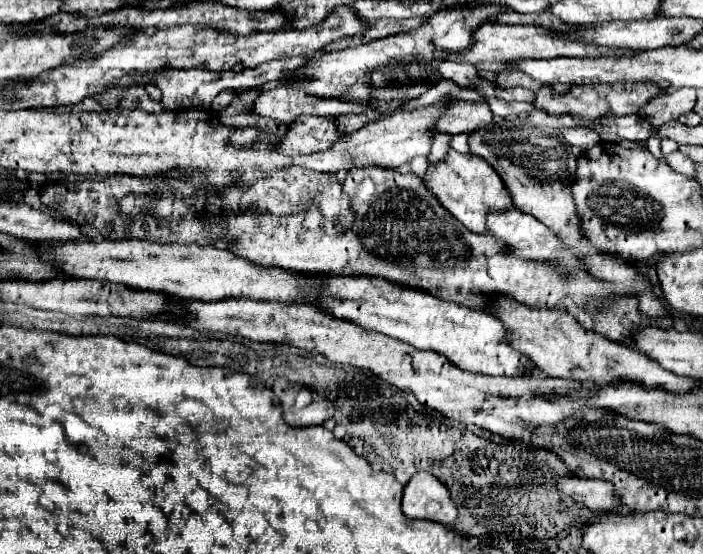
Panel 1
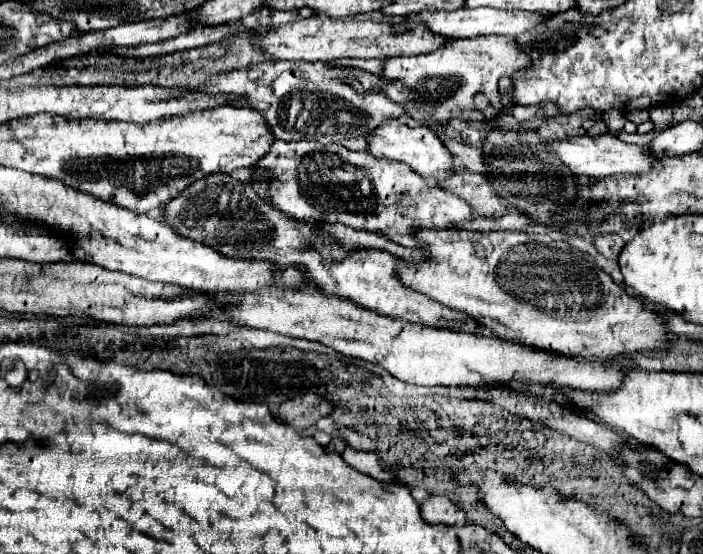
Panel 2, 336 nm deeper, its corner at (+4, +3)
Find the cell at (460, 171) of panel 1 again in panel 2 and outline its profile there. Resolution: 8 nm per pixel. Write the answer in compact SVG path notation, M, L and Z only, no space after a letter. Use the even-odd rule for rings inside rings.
M388 119L380 123L372 133L368 133L368 151L374 157L402 161L410 165L412 171L420 173L424 179L430 179L430 181L446 181L452 173L452 155L448 153L446 145L436 137L436 133L426 125L406 127L396 119Z

